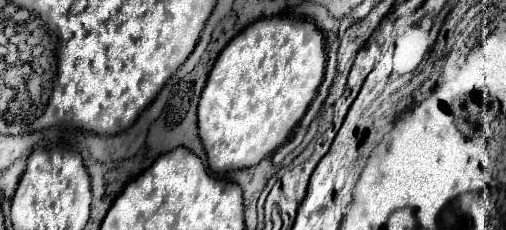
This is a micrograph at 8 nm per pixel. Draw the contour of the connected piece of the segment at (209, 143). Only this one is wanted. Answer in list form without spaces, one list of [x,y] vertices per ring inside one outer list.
[[[269,17],[269,19],[259,19],[255,23],[251,23],[247,29],[243,29],[235,39],[229,41],[229,45],[219,53],[213,69],[211,69],[211,75],[209,75],[209,81],[203,89],[203,95],[201,95],[201,101],[199,101],[199,137],[203,141],[203,147],[207,151],[207,161],[209,161],[209,167],[217,173],[221,171],[231,171],[231,169],[245,169],[245,167],[253,167],[257,165],[263,157],[267,157],[269,153],[273,153],[275,149],[279,149],[287,137],[291,135],[293,127],[301,121],[301,117],[305,115],[309,103],[313,101],[315,93],[317,93],[317,87],[321,85],[323,81],[323,73],[325,73],[325,61],[327,61],[327,55],[325,55],[325,39],[323,39],[323,33],[317,29],[317,25],[313,21],[301,21],[301,19],[281,19],[281,17]]]

